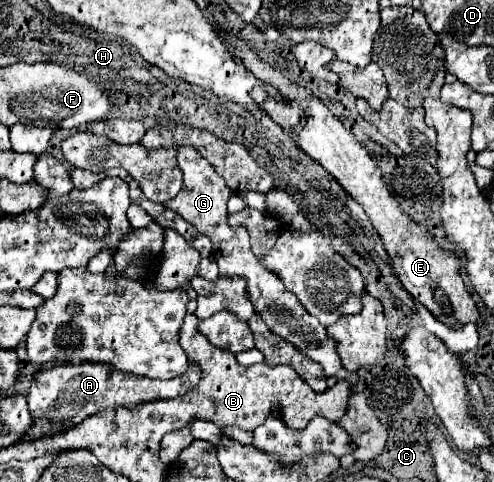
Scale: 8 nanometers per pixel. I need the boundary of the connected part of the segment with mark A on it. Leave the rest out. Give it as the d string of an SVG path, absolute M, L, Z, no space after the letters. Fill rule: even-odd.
M58 365L34 373L32 387L28 393L28 407L32 411L32 427L22 439L42 439L44 435L56 435L68 431L68 427L80 425L84 419L96 415L104 409L136 409L142 403L158 399L174 399L186 395L200 381L200 367L190 365L184 375L168 381L152 381L146 377L134 377L116 371L108 365Z

